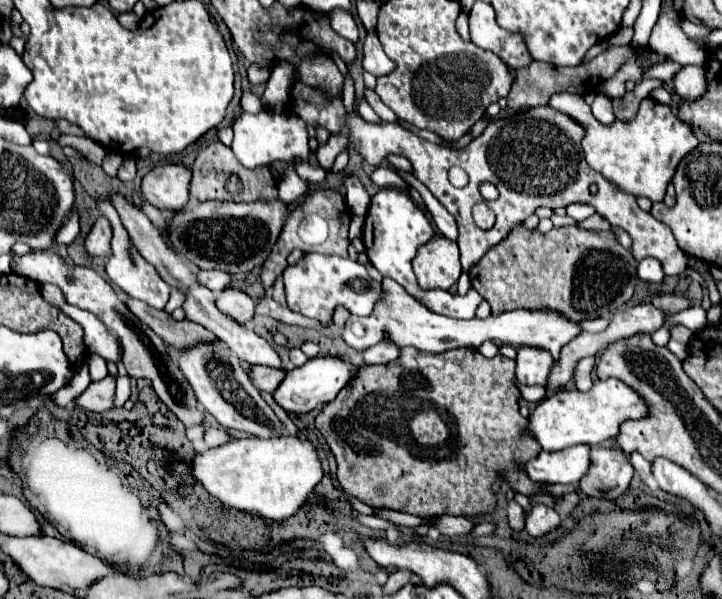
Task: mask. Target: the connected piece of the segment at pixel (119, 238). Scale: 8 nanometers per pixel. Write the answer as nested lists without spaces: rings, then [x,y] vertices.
[[[104,199],[98,201],[98,211],[104,211],[108,221],[112,223],[114,229],[114,237],[112,237],[112,255],[108,257],[106,263],[106,273],[110,277],[112,283],[116,283],[122,291],[126,291],[130,297],[140,299],[144,303],[148,303],[154,309],[164,309],[164,305],[168,303],[168,295],[170,295],[170,287],[162,281],[162,277],[158,275],[158,271],[136,251],[136,247],[132,247],[132,241],[128,239],[128,233],[124,231],[124,225],[120,223],[120,217],[116,215],[116,209]]]

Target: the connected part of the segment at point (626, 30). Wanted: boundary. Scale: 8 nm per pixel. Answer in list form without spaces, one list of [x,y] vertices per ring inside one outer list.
[[[622,27],[622,29],[618,29],[614,35],[610,35],[608,41],[610,41],[612,45],[630,45],[632,35],[634,35],[634,29],[632,29],[632,27]]]

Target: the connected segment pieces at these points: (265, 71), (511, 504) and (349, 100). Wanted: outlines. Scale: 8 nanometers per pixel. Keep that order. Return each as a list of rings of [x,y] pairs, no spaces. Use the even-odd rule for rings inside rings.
[[[252,63],[252,65],[248,67],[248,79],[250,79],[254,85],[258,85],[258,83],[262,83],[262,81],[268,81],[270,73],[272,73],[272,67],[262,67],[262,65],[258,65],[258,63]]]
[[[508,501],[508,523],[512,529],[524,529],[524,509],[516,501]]]
[[[348,73],[344,75],[344,89],[342,89],[342,99],[344,99],[346,111],[352,111],[352,109],[354,109],[354,81],[352,81],[352,77],[350,77]]]

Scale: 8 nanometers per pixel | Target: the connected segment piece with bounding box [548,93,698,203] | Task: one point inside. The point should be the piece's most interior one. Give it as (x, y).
(640, 156)

